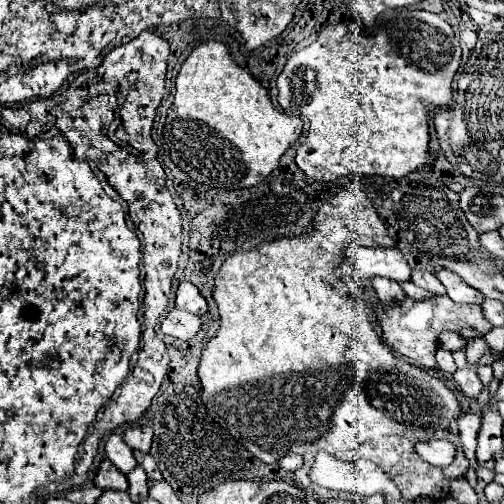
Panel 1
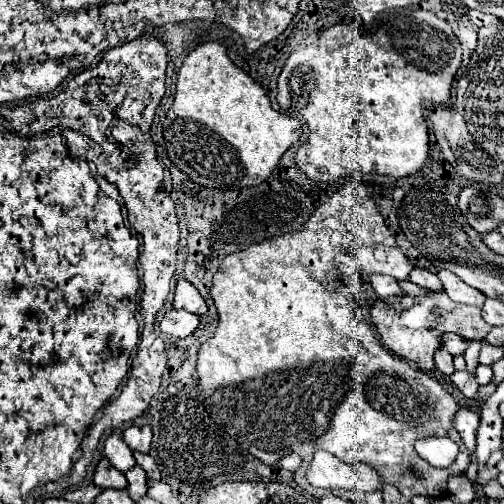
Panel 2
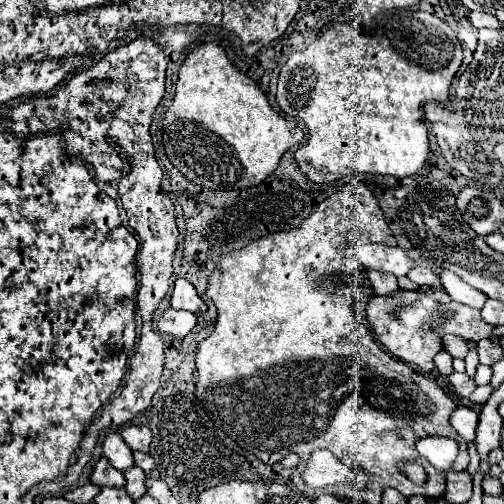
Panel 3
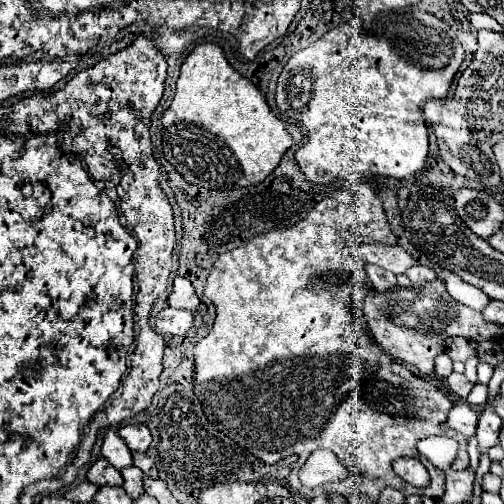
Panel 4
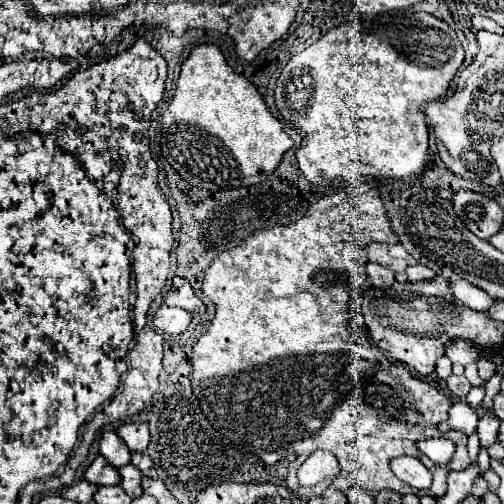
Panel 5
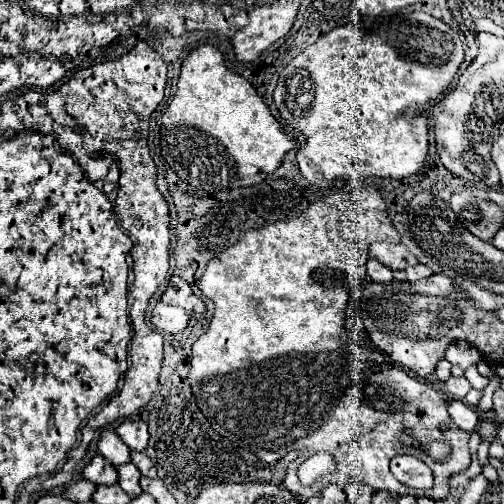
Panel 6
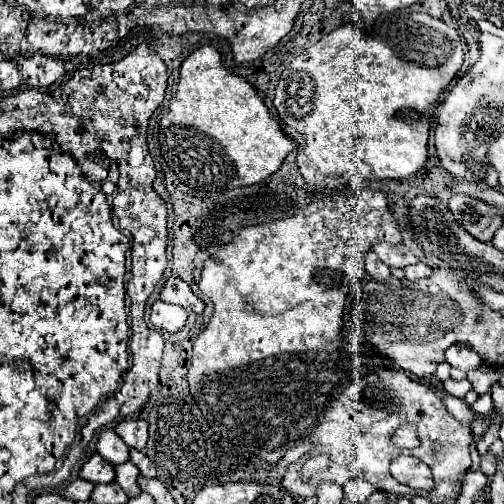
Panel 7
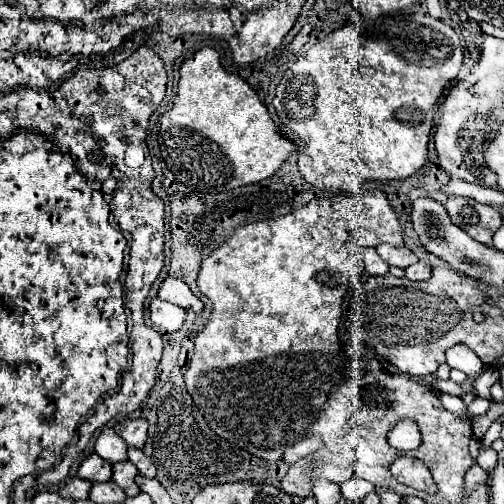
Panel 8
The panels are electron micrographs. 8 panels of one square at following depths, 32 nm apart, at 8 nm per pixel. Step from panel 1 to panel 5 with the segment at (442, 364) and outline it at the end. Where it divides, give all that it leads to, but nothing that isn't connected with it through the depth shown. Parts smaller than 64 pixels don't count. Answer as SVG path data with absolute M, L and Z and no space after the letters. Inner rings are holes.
M440 356L438 358L438 362L436 362L436 374L442 380L446 380L452 374L452 362L450 362L448 356Z

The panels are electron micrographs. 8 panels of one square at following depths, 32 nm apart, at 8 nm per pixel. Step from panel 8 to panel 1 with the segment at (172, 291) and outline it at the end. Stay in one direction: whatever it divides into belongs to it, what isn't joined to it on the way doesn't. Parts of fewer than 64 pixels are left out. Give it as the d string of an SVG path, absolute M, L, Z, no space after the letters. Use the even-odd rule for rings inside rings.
M180 282L178 296L176 296L176 308L186 310L186 312L196 314L196 316L204 316L208 312L208 304L206 304L204 296L190 282Z

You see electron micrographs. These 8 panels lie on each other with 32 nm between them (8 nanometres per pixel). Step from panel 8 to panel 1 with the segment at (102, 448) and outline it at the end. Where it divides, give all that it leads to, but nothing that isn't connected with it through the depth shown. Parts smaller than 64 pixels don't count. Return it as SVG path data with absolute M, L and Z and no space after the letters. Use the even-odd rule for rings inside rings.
M112 434L112 436L106 440L106 456L108 456L108 458L112 460L112 464L114 464L120 472L124 472L124 474L132 472L132 470L138 466L136 458L134 458L134 454L132 454L132 448L128 448L128 444L124 444L124 438L122 438L120 434Z

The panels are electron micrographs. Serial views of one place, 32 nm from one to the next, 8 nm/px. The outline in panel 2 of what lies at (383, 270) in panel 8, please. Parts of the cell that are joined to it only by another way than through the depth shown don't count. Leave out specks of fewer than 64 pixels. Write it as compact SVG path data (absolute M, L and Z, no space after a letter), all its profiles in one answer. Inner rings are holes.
M370 276L370 282L380 300L386 300L390 296L402 296L402 288L390 276Z

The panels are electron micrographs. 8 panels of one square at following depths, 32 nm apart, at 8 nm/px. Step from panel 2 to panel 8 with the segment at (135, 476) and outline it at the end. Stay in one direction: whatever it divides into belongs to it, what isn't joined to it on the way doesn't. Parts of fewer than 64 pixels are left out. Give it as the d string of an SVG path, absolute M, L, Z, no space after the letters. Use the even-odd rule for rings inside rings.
M126 460L126 462L114 464L114 476L112 476L112 480L126 492L126 496L136 496L136 494L140 492L138 484L134 482L136 474L138 474L136 466L132 466L132 464Z

